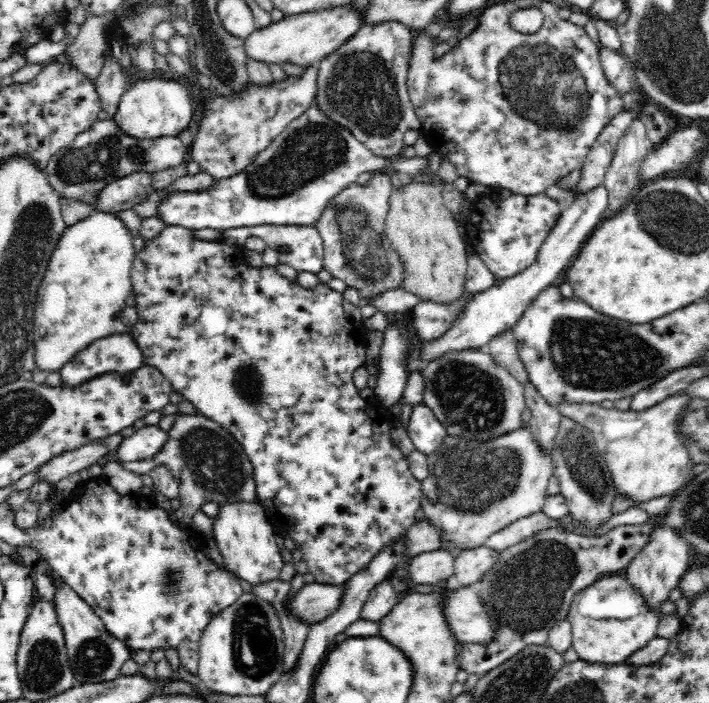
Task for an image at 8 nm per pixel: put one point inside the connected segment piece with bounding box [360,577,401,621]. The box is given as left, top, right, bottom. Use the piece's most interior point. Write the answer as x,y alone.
382,598

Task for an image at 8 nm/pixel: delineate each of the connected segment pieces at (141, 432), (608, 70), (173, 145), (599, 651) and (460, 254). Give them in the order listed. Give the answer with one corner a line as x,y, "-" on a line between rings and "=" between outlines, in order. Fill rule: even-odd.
158,425
144,426
135,430
134,434
124,437
117,446
117,455
120,462
146,460
156,456
164,444
167,443
168,433
=
602,46
599,51
601,66
610,85
618,91
620,97
634,88
634,72
632,64
621,53
616,53
=
107,118
93,123
88,130
80,133
70,146
57,150
44,171
50,185
61,197
82,201
82,204
100,211
101,208
97,206
99,194
113,178
128,176
132,172
152,173
172,168
182,164
187,157
188,148
184,147
179,136
136,139
119,132
118,125
=
622,573
608,575
579,590
574,596
567,616
572,627
571,645
580,660
619,665
657,635
660,616
646,607
644,598
632,588
=
408,183
393,188
388,200
385,217
385,235
398,259
403,264
401,289
414,294
419,301
452,306
466,297
467,261
466,247
457,231
457,221
444,207
443,191
438,184

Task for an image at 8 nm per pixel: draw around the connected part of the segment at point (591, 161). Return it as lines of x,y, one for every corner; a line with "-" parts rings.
623,108
608,120
608,124
602,128
596,136
594,144
590,146
585,161
581,166
581,179
576,186
578,193
574,198
586,190
592,190
604,183
606,168
610,166
617,149
619,140
624,136
626,129
634,120
634,116

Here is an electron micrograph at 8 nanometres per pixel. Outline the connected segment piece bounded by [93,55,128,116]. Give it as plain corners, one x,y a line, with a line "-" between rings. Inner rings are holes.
107,55
106,63
102,66
100,73
93,81
98,97
100,97
100,106
110,116
116,114
120,96
128,88
127,77
119,61
111,55

